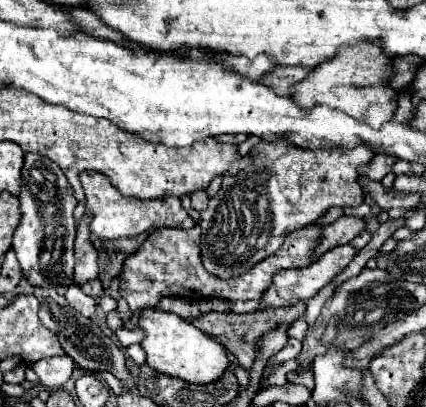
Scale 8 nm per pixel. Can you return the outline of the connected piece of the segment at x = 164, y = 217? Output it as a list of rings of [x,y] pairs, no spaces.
[[[83,170],[79,174],[83,190],[85,190],[85,208],[91,214],[91,234],[115,240],[115,238],[133,238],[141,232],[147,232],[151,228],[171,226],[171,228],[191,228],[195,222],[181,206],[181,198],[177,196],[163,196],[155,200],[139,200],[139,198],[127,198],[121,196],[121,192],[109,182],[109,178],[97,170]]]

